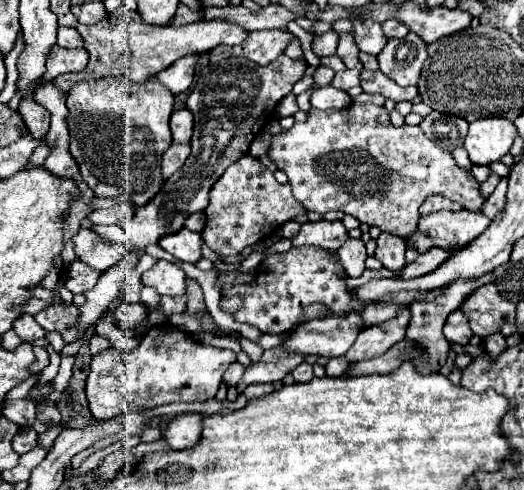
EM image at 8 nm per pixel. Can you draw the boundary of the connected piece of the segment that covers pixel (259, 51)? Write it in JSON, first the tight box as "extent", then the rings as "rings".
{"extent":[210,30,288,64],"rings":[[[256,30],[246,36],[246,40],[238,46],[216,46],[210,52],[210,62],[218,62],[222,58],[248,58],[256,64],[270,64],[276,56],[282,54],[288,44],[288,32],[282,30]]]}

